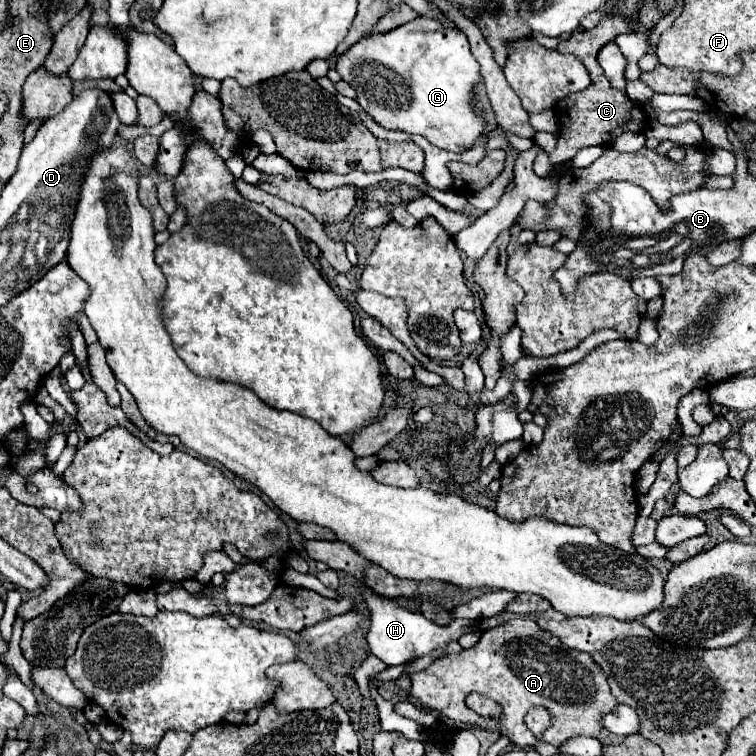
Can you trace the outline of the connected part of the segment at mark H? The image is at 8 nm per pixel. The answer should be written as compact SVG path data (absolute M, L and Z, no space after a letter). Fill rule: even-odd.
M360 589L360 595L370 611L370 629L366 633L370 651L382 659L386 665L402 665L414 657L422 657L428 655L430 651L434 651L440 645L446 645L450 641L456 641L460 635L470 633L470 631L483 631L484 627L481 621L468 619L456 619L452 621L448 627L438 627L434 625L430 619L426 619L422 613L418 611L410 611L406 607L402 607L398 601L394 599L386 599L382 595L376 595L372 589Z

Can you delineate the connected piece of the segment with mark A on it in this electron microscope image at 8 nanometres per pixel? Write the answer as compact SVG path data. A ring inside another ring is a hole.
M514 617L494 629L486 629L472 649L464 649L458 655L444 655L444 659L436 659L428 669L412 673L412 697L462 727L498 731L518 747L538 743L536 735L524 723L532 707L544 707L550 713L550 725L542 733L542 739L560 747L576 735L596 737L602 729L598 719L618 705L604 671L588 653L564 647L554 635L542 631L526 617ZM472 691L480 691L500 703L504 709L502 719L484 719L468 709L464 699Z

